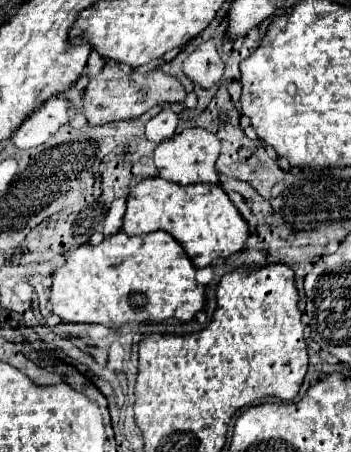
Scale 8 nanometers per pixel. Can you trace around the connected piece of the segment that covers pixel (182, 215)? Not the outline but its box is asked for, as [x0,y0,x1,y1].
[123,178,249,268]

